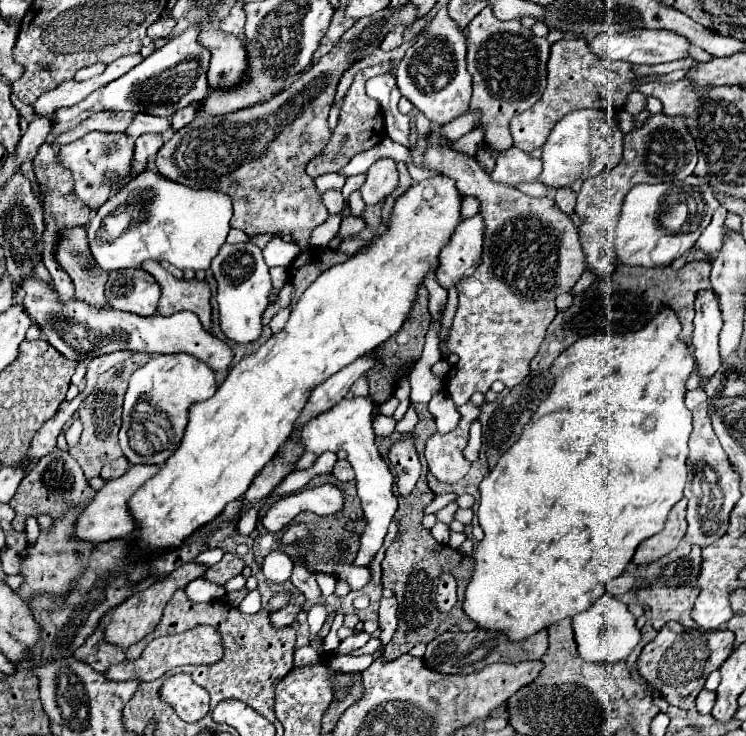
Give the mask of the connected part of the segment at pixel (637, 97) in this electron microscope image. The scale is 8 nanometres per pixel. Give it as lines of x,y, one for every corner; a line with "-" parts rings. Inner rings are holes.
630,92
628,98
626,98
626,104
624,104
624,110
630,112
630,114
638,114
644,106
646,106
644,94
640,94
640,92

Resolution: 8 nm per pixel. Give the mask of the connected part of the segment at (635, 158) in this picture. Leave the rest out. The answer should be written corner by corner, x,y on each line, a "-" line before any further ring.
658,112
650,114
642,126
634,128
624,136
624,156
616,168
604,172
602,176
594,176
582,182
582,190
578,192
576,200
576,214
582,220
582,226
578,230
580,230
582,250
586,252
586,262
588,262
586,266
598,278
608,278
614,272
616,254
612,246
612,232
616,228
618,212
622,208
628,190
640,182
660,184
660,182
684,180
694,172
696,162
698,162
698,150
686,126
686,116
684,114
668,116
664,112

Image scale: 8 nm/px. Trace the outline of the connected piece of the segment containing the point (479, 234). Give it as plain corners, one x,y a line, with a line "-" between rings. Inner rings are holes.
482,214
466,218
454,232
450,244
442,252
442,264
438,266
436,280
446,290
458,284
462,278
474,274
482,262
482,242
484,242
486,224

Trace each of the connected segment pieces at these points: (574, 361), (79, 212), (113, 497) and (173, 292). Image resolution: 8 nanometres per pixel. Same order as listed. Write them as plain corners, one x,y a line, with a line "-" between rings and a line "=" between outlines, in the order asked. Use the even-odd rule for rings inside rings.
664,306
660,312
648,320
640,330
628,332
628,334
590,334
580,340
576,340
570,348
566,348
554,362
552,362
552,376
554,386
546,400
538,406
530,422
524,426
518,442
500,456
498,464
492,468
492,472
480,482
480,508
478,508
478,520
484,530
484,540
478,544
474,560
474,574
472,582
466,588
466,600
464,600
464,612
470,616
470,620
478,622
480,628
486,630
506,630
506,636
512,640
522,640
532,636
534,632
548,628
550,624
570,618
582,610
588,610
598,598
606,594
606,584
614,578
618,578
626,566
630,564
638,544
654,534
658,534
666,518
672,510
672,506
682,500
684,488
688,482
688,438
692,432
692,414
684,404
686,396
686,380
692,376
696,368
694,350
692,344
686,340
680,340
682,324
678,320
678,314
=
44,142
40,148
38,148
38,154
36,158
32,160
34,164
34,174
40,182
40,190
46,198
46,206
44,206
44,222
46,222
46,232
44,232
44,266
48,268
50,276
52,276
52,282
54,282
54,290
58,292
58,298
60,302
68,304
72,298
74,298
74,286
72,286
72,280
70,276
66,276
66,272
62,272
62,268
58,268
56,260
54,260
54,246
56,246
56,240
58,240
58,234
62,228
70,228
70,226
78,226
78,224
88,224
90,222
90,210
74,200
74,196
70,196
70,188
72,188
72,176
70,172
66,170
58,170
58,164
56,164
56,152
54,148
=
130,466
130,470
116,478
116,480
108,480
104,484
104,488
94,496
94,500
82,510
78,524
76,524
76,536
80,536
80,540
90,540
90,542
108,542
114,538
130,538
134,534
134,530
138,528
134,522
134,516
130,512
130,498
134,496
134,492
152,476
156,476
160,472
160,466
=
146,262
146,264
142,264
142,268
146,272
150,272
162,288
160,302
158,302
158,314
170,316
170,314
180,312
180,310
190,310
190,312
198,314
204,330
210,332
210,328
212,328
212,306
210,306
208,282
176,280
158,262

